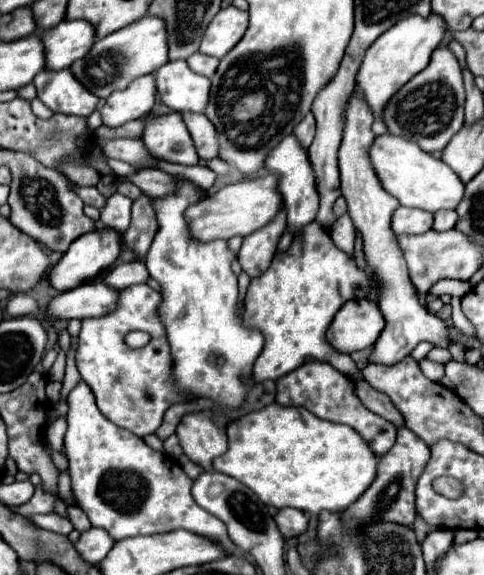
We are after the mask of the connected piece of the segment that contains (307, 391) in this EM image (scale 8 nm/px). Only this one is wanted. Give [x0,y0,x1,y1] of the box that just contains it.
[277,361,397,455]

